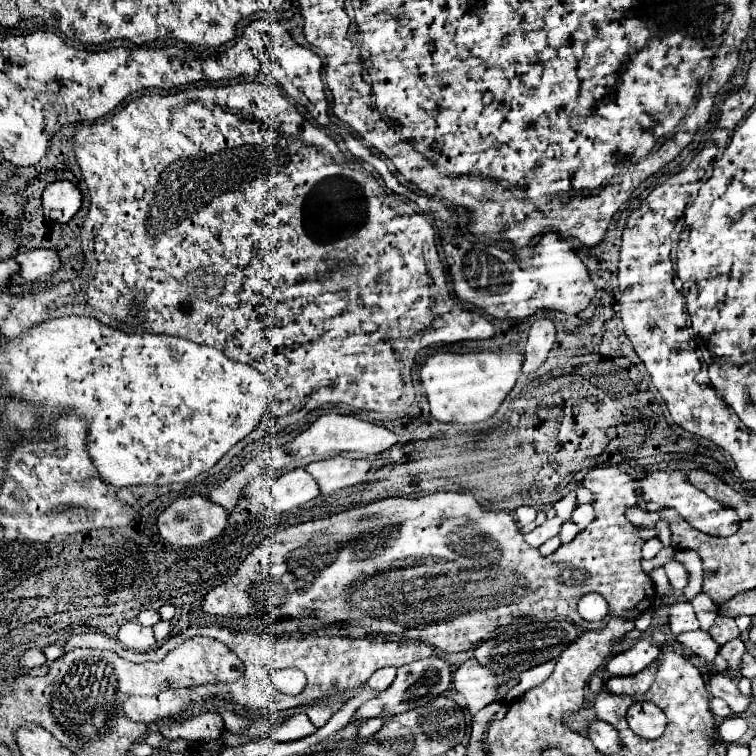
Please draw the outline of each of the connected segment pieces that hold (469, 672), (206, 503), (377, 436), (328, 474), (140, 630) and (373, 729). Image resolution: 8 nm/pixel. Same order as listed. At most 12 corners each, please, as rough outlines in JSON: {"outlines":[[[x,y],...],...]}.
{"outlines":[[[463,663],[453,687],[475,715],[493,703],[499,677],[478,663]],[[201,495],[173,501],[157,519],[171,545],[215,539],[227,511]],[[321,415],[297,437],[313,453],[379,455],[397,443],[385,427]],[[333,457],[305,467],[321,493],[365,481],[371,463]],[[137,621],[125,623],[117,639],[133,651],[155,645],[153,629]],[[381,717],[365,719],[357,731],[363,741],[379,731],[383,725]]]}

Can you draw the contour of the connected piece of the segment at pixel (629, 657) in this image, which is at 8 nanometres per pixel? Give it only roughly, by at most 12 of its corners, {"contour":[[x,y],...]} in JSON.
{"contour":[[651,639],[609,659],[611,675],[635,675],[649,667],[661,649]]}

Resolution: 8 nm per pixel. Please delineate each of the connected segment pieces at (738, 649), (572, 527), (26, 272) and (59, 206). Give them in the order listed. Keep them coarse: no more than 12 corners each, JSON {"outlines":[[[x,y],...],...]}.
{"outlines":[[[741,639],[725,643],[719,653],[729,661],[727,673],[741,677],[739,663],[745,653]],[[573,521],[563,523],[559,535],[563,543],[575,539],[579,533]],[[33,249],[13,257],[19,271],[11,283],[37,281],[61,267],[51,249]],[[55,181],[41,195],[43,215],[67,223],[81,207],[71,181]]]}

